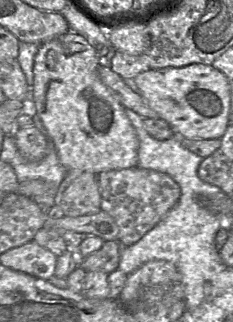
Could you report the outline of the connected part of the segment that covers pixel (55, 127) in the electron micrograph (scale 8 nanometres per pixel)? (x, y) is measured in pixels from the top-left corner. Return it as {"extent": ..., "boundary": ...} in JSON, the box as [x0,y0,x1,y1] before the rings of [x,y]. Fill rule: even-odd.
{"extent":[30,30,139,175],"boundary":[[[70,30],[66,34],[60,35],[50,41],[40,44],[34,58],[34,80],[33,85],[30,89],[31,98],[33,99],[35,104],[37,116],[40,118],[42,124],[46,128],[50,138],[54,143],[58,159],[67,171],[82,170],[98,175],[100,172],[103,171],[121,170],[137,167],[138,164],[139,140],[137,138],[135,130],[125,113],[125,108],[116,100],[109,89],[101,82],[98,75],[98,66],[99,57],[96,53],[95,48],[91,46],[83,36]]]}

